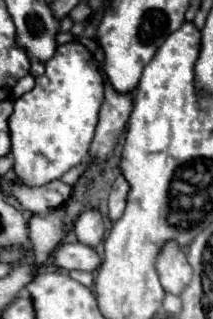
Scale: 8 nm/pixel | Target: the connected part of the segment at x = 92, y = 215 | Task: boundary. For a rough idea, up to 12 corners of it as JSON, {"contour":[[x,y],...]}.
{"contour":[[97,208],[81,212],[75,234],[81,244],[97,246],[105,234]]}

